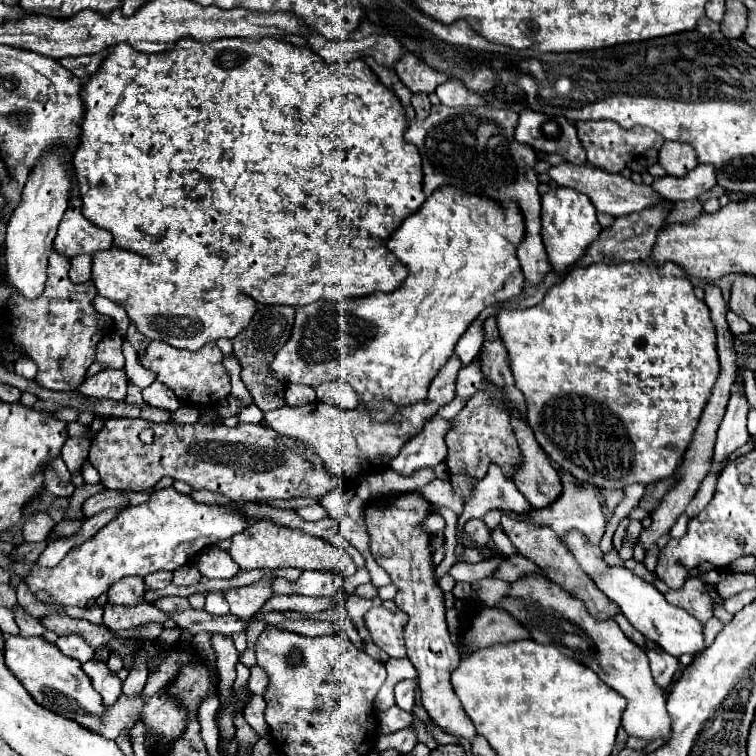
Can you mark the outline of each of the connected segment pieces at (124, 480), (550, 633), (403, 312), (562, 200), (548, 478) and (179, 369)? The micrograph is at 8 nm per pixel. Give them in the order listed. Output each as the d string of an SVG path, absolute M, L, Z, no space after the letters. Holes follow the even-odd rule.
M109 418L105 426L95 434L95 440L89 452L89 462L99 470L101 484L111 490L143 492L143 490L153 488L161 478L169 476L173 480L187 482L193 490L219 492L237 502L263 502L269 498L291 500L299 496L321 498L343 482L343 478L335 474L327 474L327 470L323 470L323 462L319 462L319 456L313 450L303 450L299 442L291 442L291 438L283 438L281 434L275 434L275 430L263 424L243 424L243 422L239 422L233 428L227 428L223 424L217 424L217 426L171 424L171 422L153 424L139 418L137 420ZM143 428L151 428L155 432L153 444L143 444L139 440L139 432Z
M525 574L523 578L511 582L509 594L503 596L495 608L507 610L507 614L517 618L517 622L523 622L535 642L557 646L559 652L589 666L607 686L617 690L627 700L621 726L629 736L647 740L671 738L671 718L665 708L665 690L655 684L647 654L621 632L615 620L597 622L583 602L577 602L559 586L547 582L541 574Z
M451 184L439 186L439 190L435 190L415 214L405 218L405 222L399 226L399 230L395 230L395 234L391 234L391 238L387 242L389 250L409 268L409 276L405 278L405 282L391 294L371 294L371 296L365 296L365 298L347 298L347 300L339 300L339 302L313 302L309 306L297 308L291 340L279 350L279 354L275 356L271 368L283 380L289 380L289 382L295 382L295 384L307 384L307 386L313 386L313 388L317 388L323 382L335 380L335 378L345 380L355 388L355 392L359 396L359 402L363 402L363 404L371 402L371 400L379 400L379 402L381 400L391 400L397 406L407 406L409 402L423 400L427 396L427 388L429 388L431 380L445 366L447 358L455 350L457 340L469 328L469 324L487 306L507 302L509 298L515 298L515 296L521 294L523 284L525 284L525 276L523 276L523 270L519 266L517 250L515 250L515 246L521 240L523 240L523 214L519 214L519 206L499 206L499 202L495 202L493 198L483 198L479 194L467 194L465 190L459 190L459 188L451 186Z
M553 186L549 192L541 196L541 234L547 250L547 260L553 272L563 274L585 254L589 244L599 236L601 226L595 214L595 206L589 202L589 198L571 188Z
M505 404L505 406L511 414L511 424L513 424L513 430L517 436L517 444L519 444L519 448L523 452L523 460L525 460L525 464L515 472L513 482L533 508L547 508L563 492L561 478L555 472L555 468L549 464L547 454L537 444L527 422L521 420L521 416L515 410L511 410L509 404Z
M153 340L141 356L141 364L147 370L153 370L157 374L157 380L171 388L179 400L201 404L207 410L215 410L217 404L231 392L231 378L223 366L223 352L217 348L215 342L209 342L197 352L189 352L173 348L167 342Z

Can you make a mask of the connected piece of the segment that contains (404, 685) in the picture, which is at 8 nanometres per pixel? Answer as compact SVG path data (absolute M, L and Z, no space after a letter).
M401 680L395 686L395 700L397 706L403 708L405 712L411 712L413 704L415 704L415 680Z

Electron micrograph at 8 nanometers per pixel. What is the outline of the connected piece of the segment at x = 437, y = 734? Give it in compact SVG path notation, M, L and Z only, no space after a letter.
M431 723L426 724L431 730L431 734L433 734L433 737L435 738L435 741L437 742L438 746L448 744L459 744L454 736L445 733L440 727L433 725Z

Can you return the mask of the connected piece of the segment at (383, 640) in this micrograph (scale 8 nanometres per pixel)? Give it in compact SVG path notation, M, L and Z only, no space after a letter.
M373 606L365 614L365 624L371 632L373 644L377 644L381 650L385 650L391 658L405 658L405 638L403 638L403 626L407 624L407 614L401 610L387 610L383 606Z

